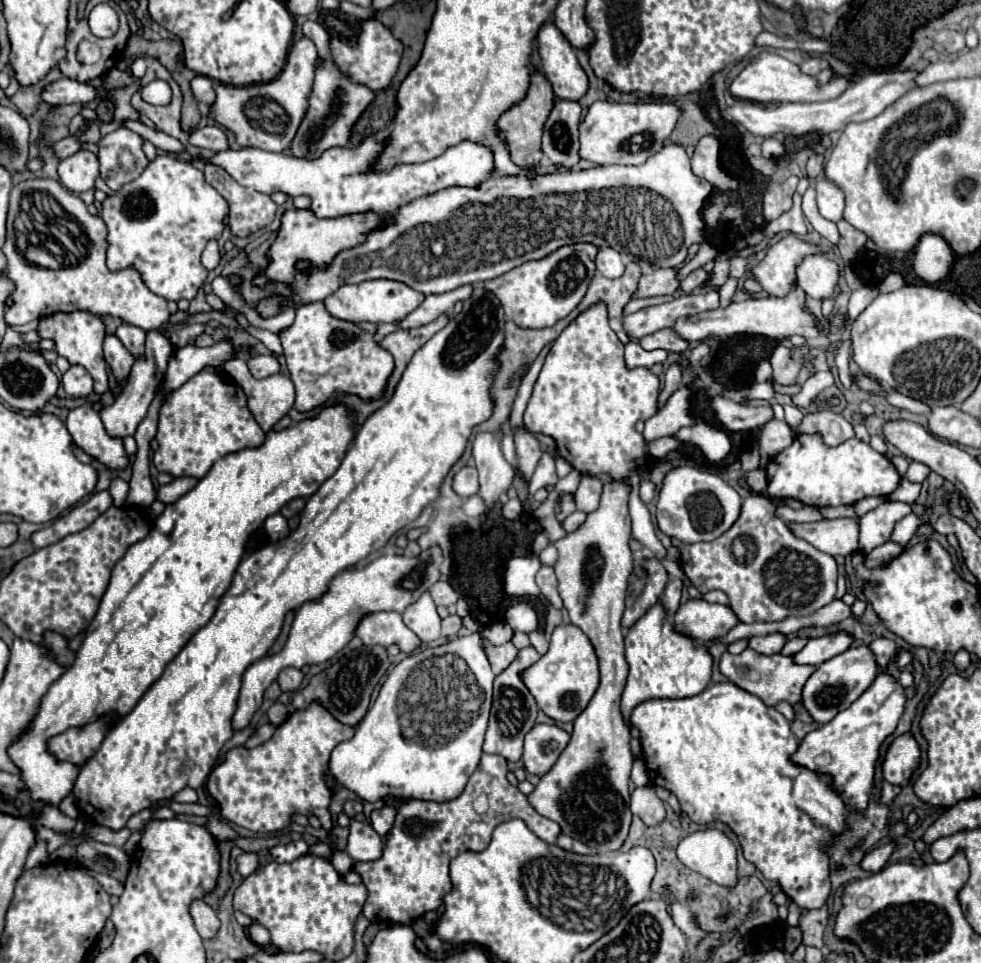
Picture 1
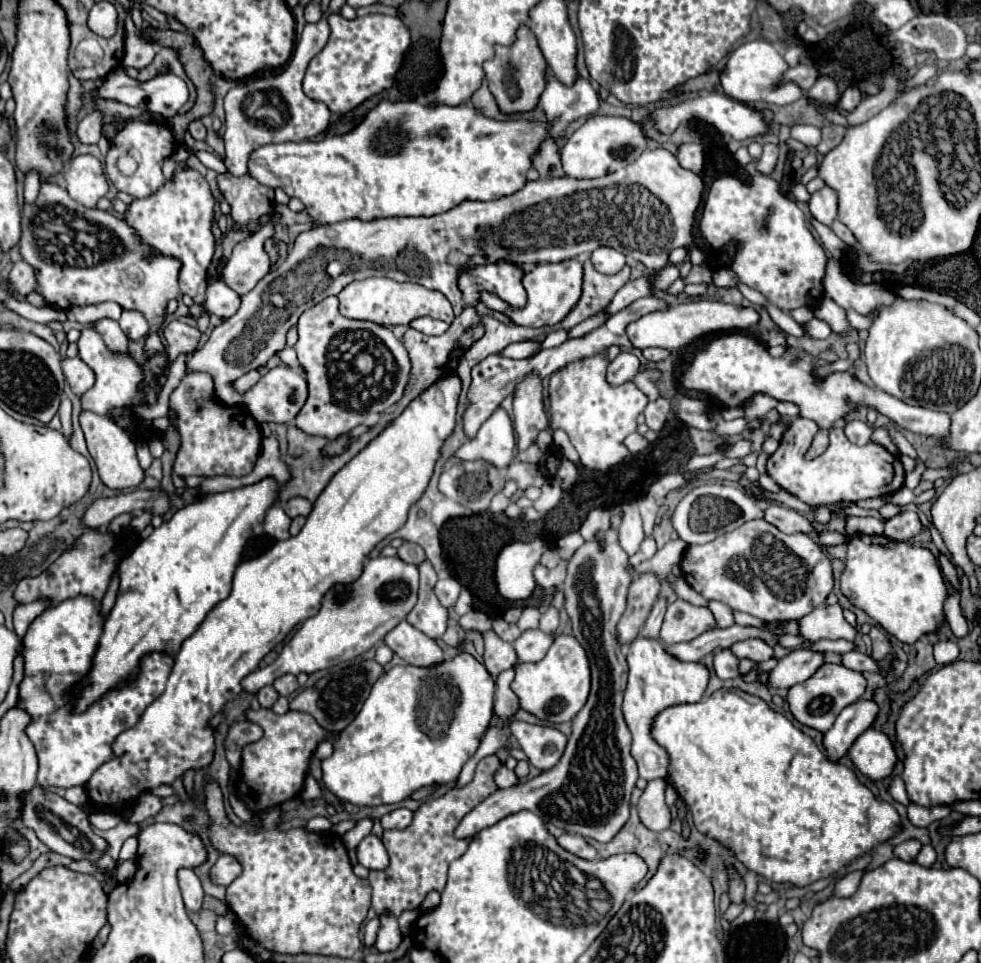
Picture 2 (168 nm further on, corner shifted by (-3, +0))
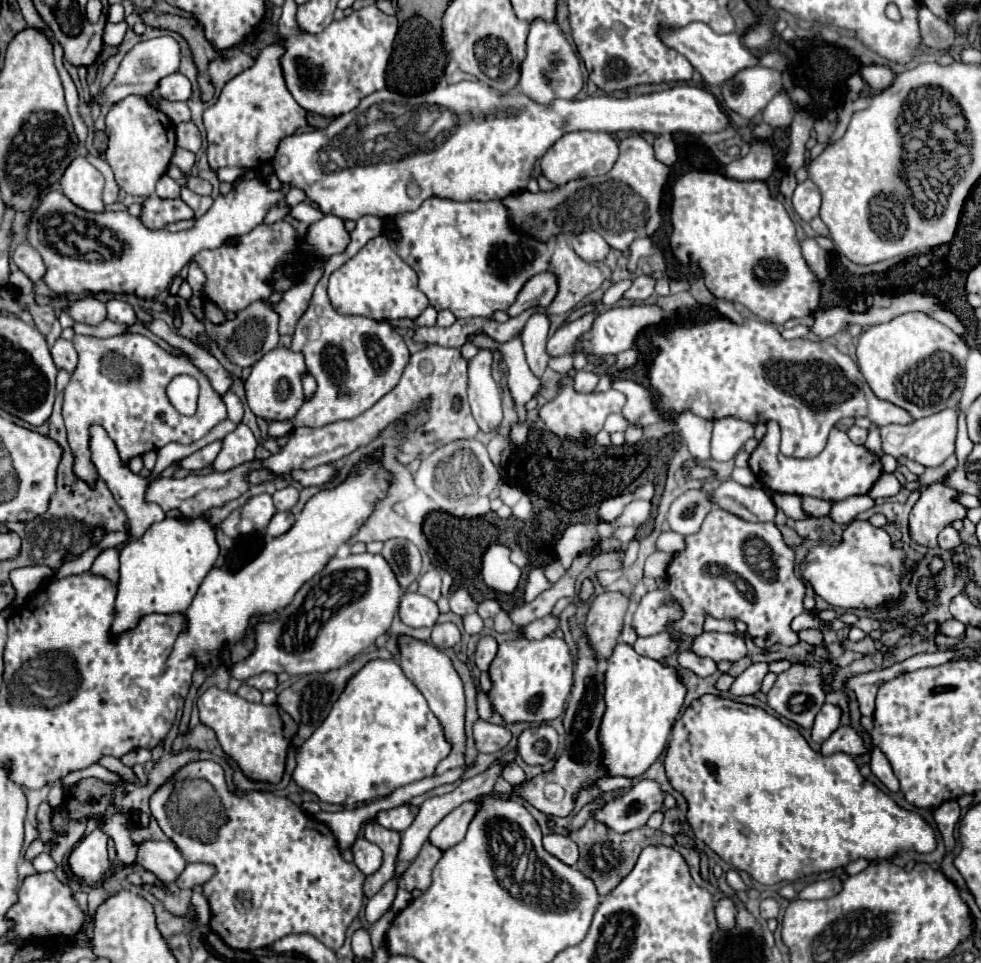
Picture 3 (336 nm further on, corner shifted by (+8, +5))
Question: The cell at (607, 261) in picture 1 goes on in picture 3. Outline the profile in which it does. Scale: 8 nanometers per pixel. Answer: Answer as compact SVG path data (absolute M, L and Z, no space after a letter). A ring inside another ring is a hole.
M580 231L572 235L572 247L584 261L604 261L610 245L596 231Z

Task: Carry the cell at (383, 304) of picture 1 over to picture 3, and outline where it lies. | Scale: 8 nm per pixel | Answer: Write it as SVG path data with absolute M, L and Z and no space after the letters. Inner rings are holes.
M378 235L370 239L350 261L330 275L328 297L332 307L342 315L364 315L370 319L418 319L430 305L428 297L418 289L414 269L402 263L390 239Z

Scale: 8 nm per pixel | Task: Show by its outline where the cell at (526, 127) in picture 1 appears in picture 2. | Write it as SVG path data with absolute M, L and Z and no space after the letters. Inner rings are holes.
M521 26L517 32L517 40L513 46L495 46L495 58L483 64L485 80L489 84L491 94L495 96L499 110L503 114L519 114L535 110L541 92L545 90L547 62L537 46L537 38L531 34L527 26Z

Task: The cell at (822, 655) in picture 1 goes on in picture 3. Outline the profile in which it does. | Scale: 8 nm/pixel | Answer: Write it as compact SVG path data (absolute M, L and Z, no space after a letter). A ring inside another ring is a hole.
M788 661L754 663L754 665L750 665L744 673L740 673L740 675L734 679L734 683L730 685L728 691L730 691L734 697L740 697L740 695L754 695L754 693L758 693L760 683L762 683L762 679L764 679L764 675L766 675L768 671L782 673L782 671L786 671L788 667L790 667Z

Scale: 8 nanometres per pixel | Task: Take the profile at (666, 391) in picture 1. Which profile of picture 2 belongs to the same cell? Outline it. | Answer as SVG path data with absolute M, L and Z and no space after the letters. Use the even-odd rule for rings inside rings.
M659 396L657 400L649 402L647 408L645 408L645 418L647 418L647 426L651 430L661 430L665 420L667 420L667 414L671 412L671 400L669 398L663 398Z

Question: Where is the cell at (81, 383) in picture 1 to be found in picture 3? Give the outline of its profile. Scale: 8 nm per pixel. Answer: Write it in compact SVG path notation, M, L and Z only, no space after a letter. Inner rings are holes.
M62 337L56 339L56 343L50 347L50 353L52 353L52 359L58 369L66 369L68 373L72 373L76 369L78 355L76 355L76 349L70 341L66 341Z

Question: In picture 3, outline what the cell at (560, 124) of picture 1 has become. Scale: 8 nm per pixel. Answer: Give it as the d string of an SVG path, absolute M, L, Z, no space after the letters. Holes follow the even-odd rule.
M536 19L530 23L530 33L526 41L526 57L520 67L520 83L518 89L538 103L550 103L558 97L574 99L584 85L584 77L580 71L580 59L576 57L570 41L556 21Z

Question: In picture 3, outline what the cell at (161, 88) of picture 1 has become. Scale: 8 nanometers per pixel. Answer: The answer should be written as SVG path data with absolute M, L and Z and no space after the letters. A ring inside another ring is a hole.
M174 73L160 81L158 89L154 91L154 97L164 97L168 101L188 101L192 95L192 83L182 75Z

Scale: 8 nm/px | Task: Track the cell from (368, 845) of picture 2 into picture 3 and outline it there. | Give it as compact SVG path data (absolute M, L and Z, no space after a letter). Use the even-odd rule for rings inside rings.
M358 839L352 845L352 851L354 851L354 863L364 875L372 875L372 873L376 873L380 869L382 851L380 851L378 845L374 845L374 843L366 841L366 839Z

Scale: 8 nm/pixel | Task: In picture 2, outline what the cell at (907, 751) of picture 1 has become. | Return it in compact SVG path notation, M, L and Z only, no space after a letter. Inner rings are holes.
M869 728L857 738L857 742L849 750L849 758L871 780L889 778L893 774L893 768L897 766L893 742L875 728Z

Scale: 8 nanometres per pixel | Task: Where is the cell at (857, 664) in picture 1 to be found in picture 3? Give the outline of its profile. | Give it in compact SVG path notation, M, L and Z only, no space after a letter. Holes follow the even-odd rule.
M792 665L790 669L782 671L774 683L774 687L766 693L766 703L768 707L772 707L778 715L794 721L796 725L804 727L804 729L810 729L812 723L814 723L814 717L816 713L820 711L820 707L824 705L824 685L822 685L822 677L820 677L820 671L818 667L810 665Z

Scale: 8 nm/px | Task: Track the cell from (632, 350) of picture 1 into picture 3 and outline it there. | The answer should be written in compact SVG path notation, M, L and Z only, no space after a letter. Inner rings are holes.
M578 371L578 373L574 373L574 391L578 391L578 393L590 393L598 385L598 381L600 381L598 373Z

